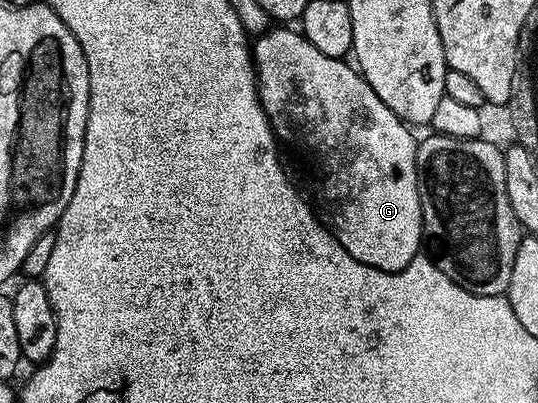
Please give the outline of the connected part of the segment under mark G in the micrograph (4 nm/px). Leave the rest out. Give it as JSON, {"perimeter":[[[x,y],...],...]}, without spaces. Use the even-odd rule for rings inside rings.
{"perimeter":[[[271,27],[253,41],[252,59],[254,61],[254,74],[258,81],[258,101],[262,103],[262,109],[266,111],[266,116],[270,120],[270,127],[274,129],[275,137],[279,141],[295,140],[300,147],[306,148],[307,154],[310,155],[310,160],[314,163],[314,172],[318,175],[318,200],[322,203],[323,212],[321,212],[321,215],[324,217],[330,232],[340,242],[340,246],[344,246],[344,250],[348,250],[348,254],[352,254],[352,258],[356,258],[356,262],[379,268],[385,272],[398,272],[414,261],[414,257],[419,255],[424,244],[422,238],[422,207],[420,206],[420,194],[418,193],[418,167],[416,166],[419,141],[414,140],[413,134],[410,133],[413,132],[411,125],[398,119],[395,112],[388,110],[388,106],[384,106],[384,102],[380,102],[376,90],[372,90],[372,86],[368,86],[368,82],[362,77],[357,67],[350,65],[349,68],[345,59],[337,60],[336,58],[328,58],[328,54],[320,54],[320,50],[316,50],[316,46],[312,46],[312,42],[308,42],[301,31],[294,29],[293,32],[290,28],[293,27]]]}

